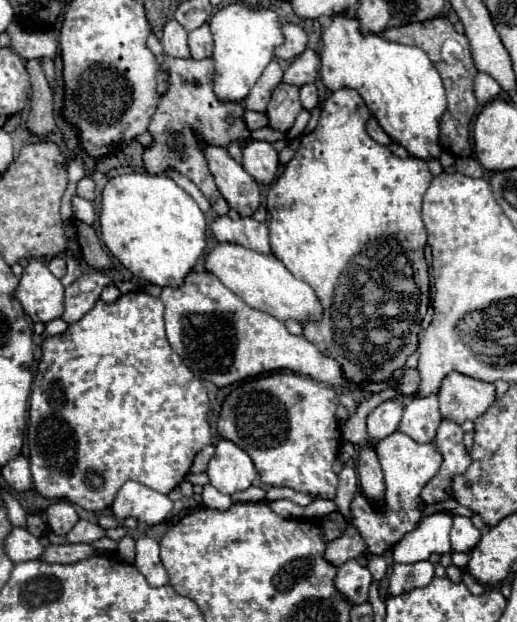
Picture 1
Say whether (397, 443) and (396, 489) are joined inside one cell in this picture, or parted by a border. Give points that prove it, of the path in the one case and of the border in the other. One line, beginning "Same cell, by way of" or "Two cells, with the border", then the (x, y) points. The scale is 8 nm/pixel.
Same cell, by way of (392, 464)

